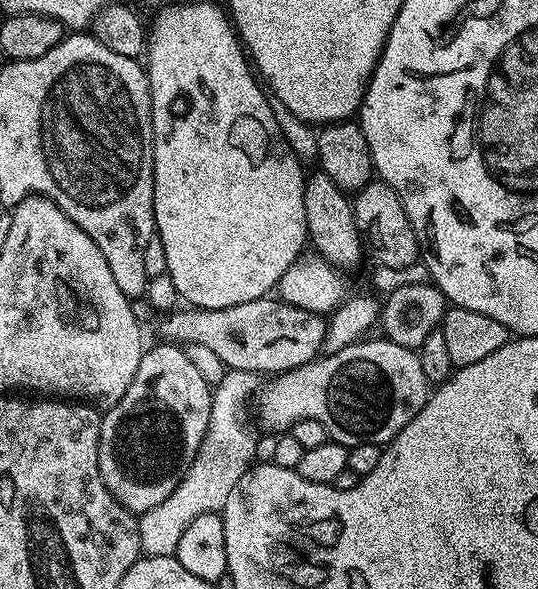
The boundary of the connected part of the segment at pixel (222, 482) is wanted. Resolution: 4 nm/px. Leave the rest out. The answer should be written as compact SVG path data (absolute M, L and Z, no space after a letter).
M228 370L220 383L213 387L209 425L194 461L183 474L177 489L173 489L161 505L138 516L139 550L144 556L174 555L177 541L181 541L181 533L185 533L189 521L193 521L193 517L201 517L201 513L222 512L229 493L233 493L233 485L237 485L248 467L252 466L257 439L247 435L243 428L249 417L249 407L239 407L235 399L250 400L260 390L259 379L260 376L253 371Z

